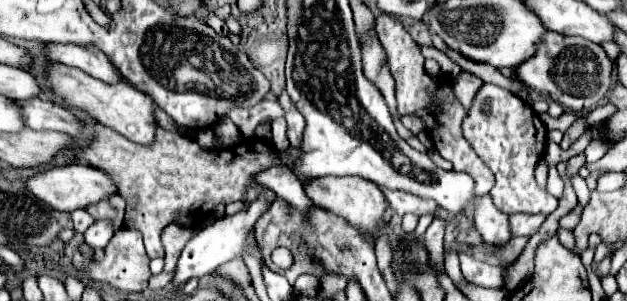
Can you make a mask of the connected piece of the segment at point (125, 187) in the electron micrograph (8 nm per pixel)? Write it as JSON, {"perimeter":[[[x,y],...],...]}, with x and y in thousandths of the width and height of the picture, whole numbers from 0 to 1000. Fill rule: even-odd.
{"perimeter":[[[153,412],[150,465],[144,472],[140,492],[134,492],[134,498],[124,492],[121,525],[124,525],[124,538],[134,538],[134,545],[144,545],[150,558],[172,571],[172,585],[179,585],[179,598],[185,598],[185,618],[191,625],[191,651],[201,664],[198,751],[207,764],[226,771],[236,850],[252,857],[252,850],[262,850],[262,817],[255,804],[255,777],[268,744],[281,738],[290,751],[309,751],[313,738],[319,738],[322,691],[325,691],[325,718],[332,718],[341,704],[341,691],[348,678],[360,684],[367,671],[389,671],[392,631],[402,625],[405,611],[411,611],[405,598],[405,585],[418,565],[427,565],[437,545],[437,505],[440,498],[437,498],[434,472],[424,458],[396,458],[396,465],[380,472],[370,492],[322,498],[309,458],[293,458],[284,439],[268,439],[262,425],[249,425],[249,465],[242,485],[223,485],[223,478],[201,465],[188,439],[179,439],[172,419]]]}

